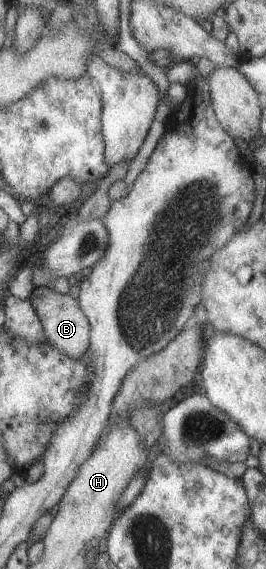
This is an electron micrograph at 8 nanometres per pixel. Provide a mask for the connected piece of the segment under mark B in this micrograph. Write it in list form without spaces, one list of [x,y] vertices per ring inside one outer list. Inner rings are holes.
[[[47,287],[34,288],[28,298],[31,306],[35,308],[35,314],[43,326],[45,339],[59,352],[63,352],[67,358],[77,360],[81,354],[85,354],[89,345],[89,322],[78,306],[78,300],[74,300],[67,293],[57,294]]]

